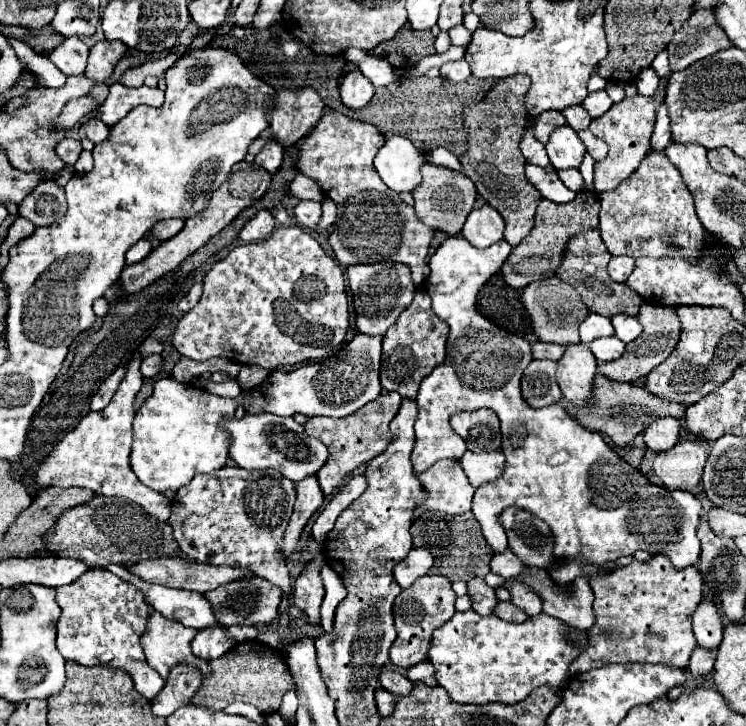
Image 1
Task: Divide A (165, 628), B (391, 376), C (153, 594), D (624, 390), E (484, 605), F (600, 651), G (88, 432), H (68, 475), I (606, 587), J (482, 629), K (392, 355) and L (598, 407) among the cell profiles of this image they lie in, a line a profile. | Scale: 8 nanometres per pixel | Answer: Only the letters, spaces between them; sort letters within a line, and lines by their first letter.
A
B K
C
D L
E
F I
G H
J

